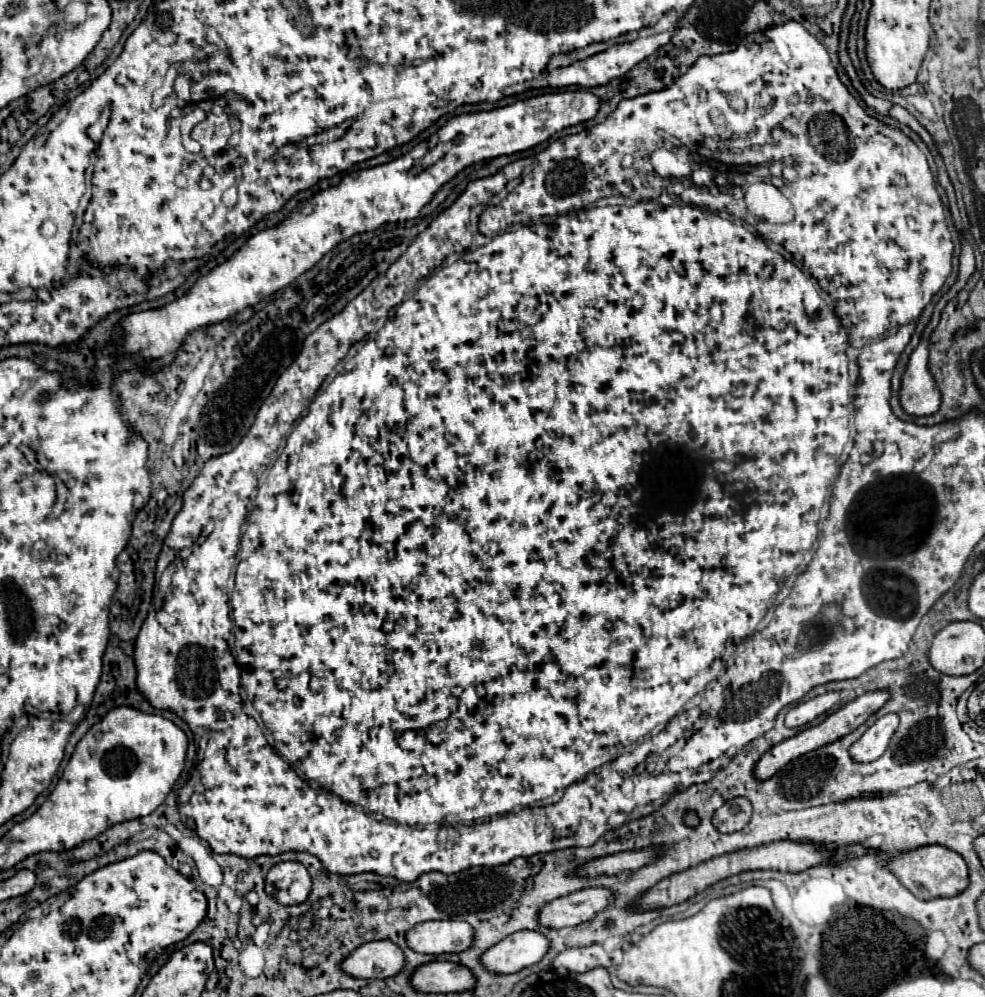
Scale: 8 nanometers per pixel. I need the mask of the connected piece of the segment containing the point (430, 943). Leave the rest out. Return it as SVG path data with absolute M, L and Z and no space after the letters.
M425 921L407 933L407 945L419 953L459 953L473 945L473 927L467 921Z

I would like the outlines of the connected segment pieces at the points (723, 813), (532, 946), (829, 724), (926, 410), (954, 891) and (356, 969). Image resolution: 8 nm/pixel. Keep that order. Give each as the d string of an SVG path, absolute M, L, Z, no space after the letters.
M733 797L725 801L713 815L713 825L721 833L733 833L743 829L751 819L751 803L745 797Z
M517 931L483 953L481 963L493 973L517 973L539 963L549 951L549 939L539 931Z
M887 689L867 691L867 693L863 693L861 697L857 697L855 701L851 701L851 703L843 705L841 709L837 709L835 713L831 713L823 723L819 723L819 725L815 725L815 727L811 727L811 729L807 729L807 731L801 731L799 735L795 735L795 737L791 737L791 739L781 741L781 743L775 745L773 749L769 749L769 751L761 757L761 761L757 763L757 767L755 767L757 779L769 779L769 777L773 777L783 765L787 765L789 761L793 761L793 759L797 759L797 757L801 757L801 755L805 755L805 753L809 753L809 751L813 751L813 749L819 749L819 747L823 747L823 745L827 745L827 743L833 743L833 741L841 739L843 735L855 731L855 729L857 729L859 725L863 725L873 713L877 713L877 711L889 701L889 697L891 697L891 693L889 693Z
M931 327L923 331L923 337L909 357L909 365L901 379L901 405L911 415L933 415L941 405L941 393L927 367L927 345Z
M927 845L915 851L903 853L889 861L889 869L917 899L923 899L923 901L937 899L937 897L955 897L963 893L969 885L969 869L963 857L941 845Z
M371 941L357 947L343 963L343 971L361 979L387 979L401 973L405 955L393 941Z

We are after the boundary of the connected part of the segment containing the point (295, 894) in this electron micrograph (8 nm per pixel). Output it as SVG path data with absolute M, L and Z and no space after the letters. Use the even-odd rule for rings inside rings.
M297 861L277 863L265 877L265 891L281 905L299 905L311 891L311 877Z

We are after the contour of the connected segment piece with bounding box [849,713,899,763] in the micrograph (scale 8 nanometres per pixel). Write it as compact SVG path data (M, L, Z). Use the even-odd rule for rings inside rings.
M885 715L879 717L863 735L859 741L855 741L849 747L849 757L853 757L853 761L875 761L877 757L881 757L889 745L891 735L895 733L895 729L899 727L899 717L897 715Z

